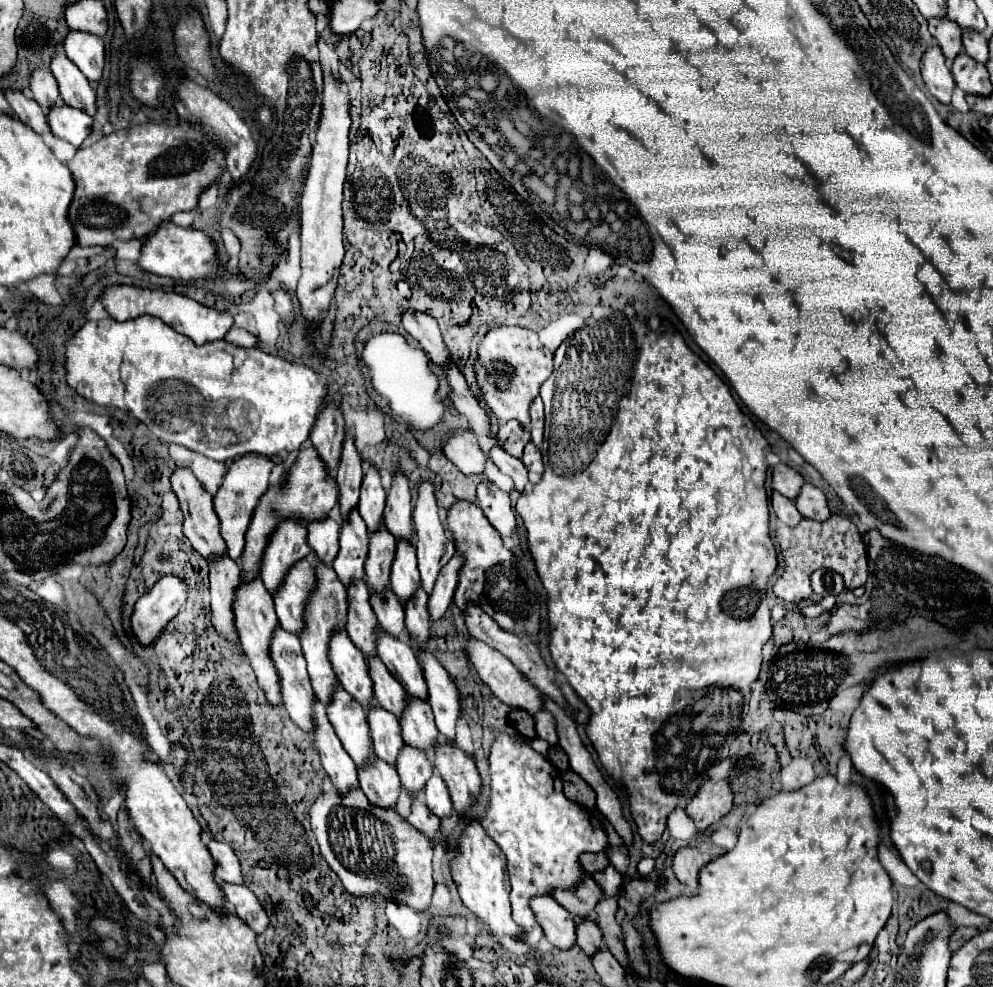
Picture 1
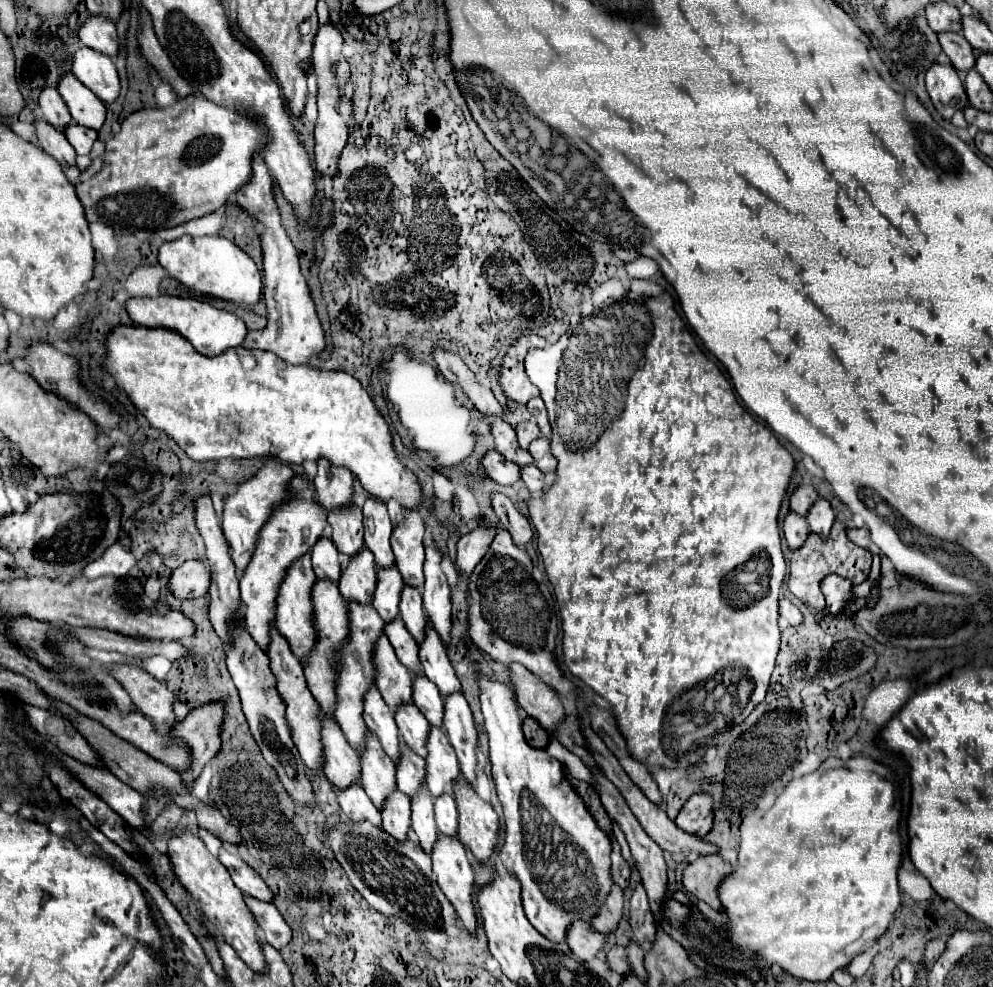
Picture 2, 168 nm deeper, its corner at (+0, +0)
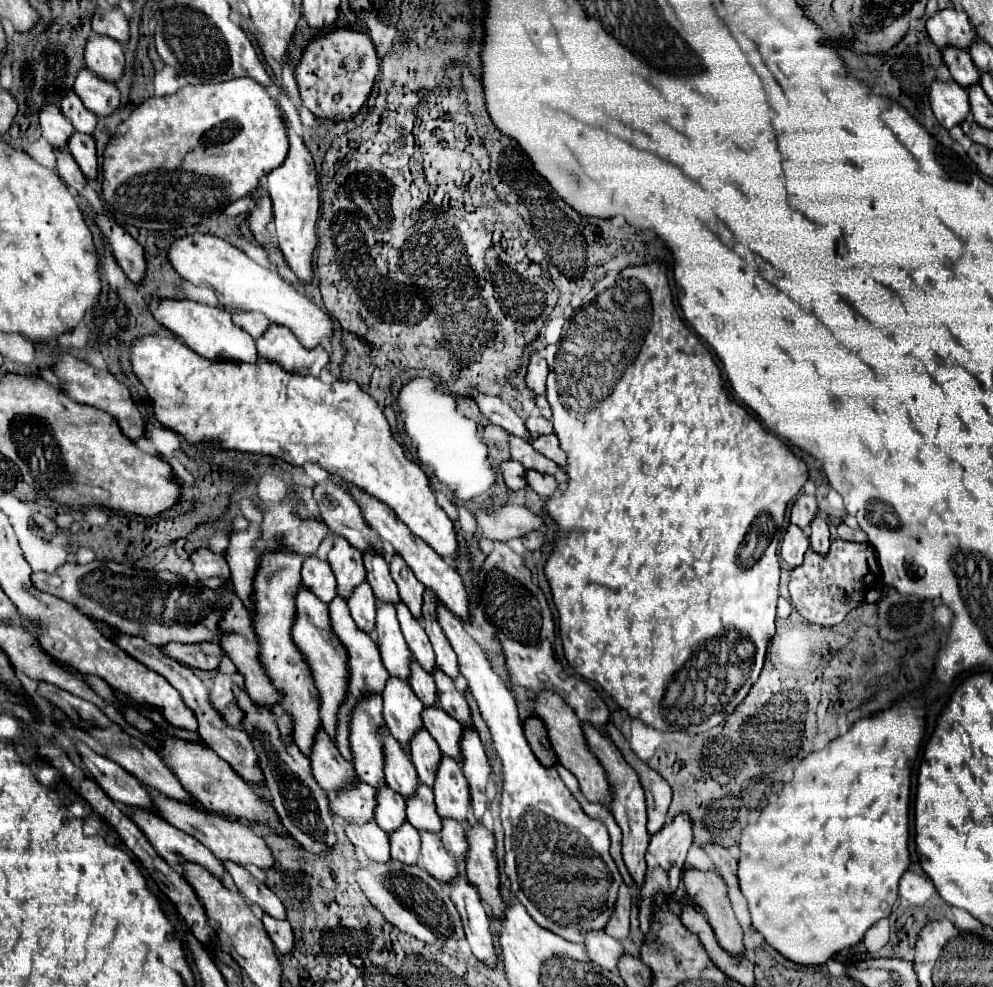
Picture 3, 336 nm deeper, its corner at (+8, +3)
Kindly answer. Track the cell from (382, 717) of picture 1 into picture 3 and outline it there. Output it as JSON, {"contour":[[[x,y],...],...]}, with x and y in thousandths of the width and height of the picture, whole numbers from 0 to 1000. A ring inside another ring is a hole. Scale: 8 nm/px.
{"contour":[[[422,793],[416,805],[408,810],[410,814],[410,830],[416,834],[418,840],[432,840],[432,842],[442,842],[444,838],[444,828],[438,822],[436,814],[436,801],[428,793]]]}

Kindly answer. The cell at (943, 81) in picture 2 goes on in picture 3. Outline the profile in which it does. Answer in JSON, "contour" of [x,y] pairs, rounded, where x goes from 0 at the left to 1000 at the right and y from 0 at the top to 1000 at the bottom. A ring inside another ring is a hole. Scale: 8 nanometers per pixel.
{"contour":[[[942,80],[938,84],[936,104],[938,104],[938,110],[944,119],[944,123],[952,131],[966,127],[976,117],[974,92],[970,88],[966,88],[966,84],[962,84],[962,82],[944,82]]]}

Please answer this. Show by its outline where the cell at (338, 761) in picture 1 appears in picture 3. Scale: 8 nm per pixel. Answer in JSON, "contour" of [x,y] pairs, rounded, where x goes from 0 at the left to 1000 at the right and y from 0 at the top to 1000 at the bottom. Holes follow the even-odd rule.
{"contour":[[[378,832],[372,834],[349,834],[347,844],[351,852],[362,858],[376,872],[392,872],[392,852],[390,844],[380,838]]]}

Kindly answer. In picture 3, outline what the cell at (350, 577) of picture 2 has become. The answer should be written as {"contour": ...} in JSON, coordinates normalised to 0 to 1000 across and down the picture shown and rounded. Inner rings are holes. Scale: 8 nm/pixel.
{"contour":[[[364,591],[355,597],[353,605],[349,607],[349,613],[351,613],[351,619],[353,619],[353,625],[355,629],[370,641],[376,639],[378,635],[378,603],[374,599],[374,593],[372,591]]]}

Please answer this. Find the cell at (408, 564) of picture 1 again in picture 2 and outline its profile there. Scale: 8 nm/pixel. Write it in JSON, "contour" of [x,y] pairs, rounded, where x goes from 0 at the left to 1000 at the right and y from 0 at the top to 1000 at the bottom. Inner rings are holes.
{"contour":[[[408,594],[404,602],[404,628],[408,630],[408,636],[414,640],[414,644],[420,648],[420,652],[428,646],[428,636],[432,634],[430,622],[426,618],[426,606],[420,596]]]}

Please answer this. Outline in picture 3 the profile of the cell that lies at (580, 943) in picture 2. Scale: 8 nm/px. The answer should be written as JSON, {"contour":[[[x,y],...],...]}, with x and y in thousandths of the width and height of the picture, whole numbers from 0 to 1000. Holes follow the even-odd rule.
{"contour":[[[591,943],[589,961],[597,976],[613,984],[621,982],[619,974],[623,972],[623,968],[627,968],[627,957],[617,949],[613,949],[609,943]]]}

